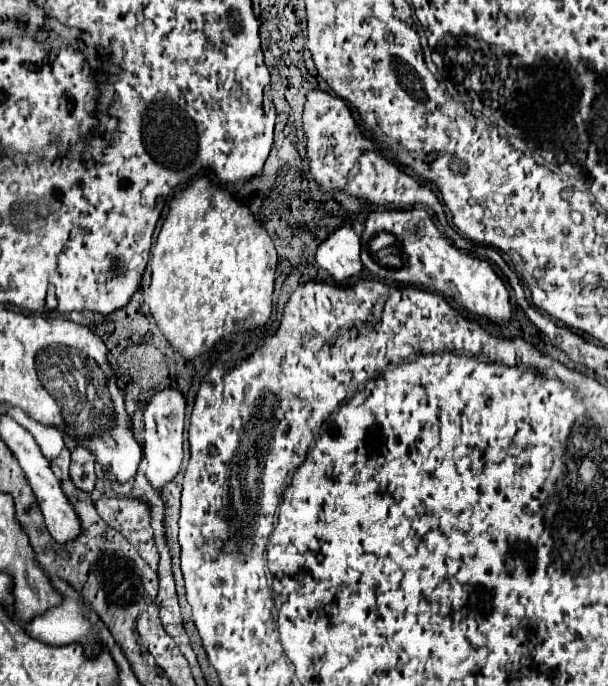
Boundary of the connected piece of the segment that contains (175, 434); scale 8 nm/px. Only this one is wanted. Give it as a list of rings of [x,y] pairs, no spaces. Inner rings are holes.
[[[162,389],[156,391],[150,399],[146,413],[144,413],[144,457],[148,461],[146,477],[156,487],[162,489],[170,483],[182,463],[182,429],[184,429],[184,395],[178,389]]]

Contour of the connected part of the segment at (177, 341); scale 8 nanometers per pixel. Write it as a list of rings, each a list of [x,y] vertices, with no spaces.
[[[208,175],[198,177],[186,189],[178,191],[168,207],[162,231],[150,251],[150,313],[168,343],[186,359],[194,359],[200,353],[210,351],[218,339],[254,329],[270,319],[278,255],[268,231],[254,219],[252,211],[236,201],[226,189],[216,187]]]

